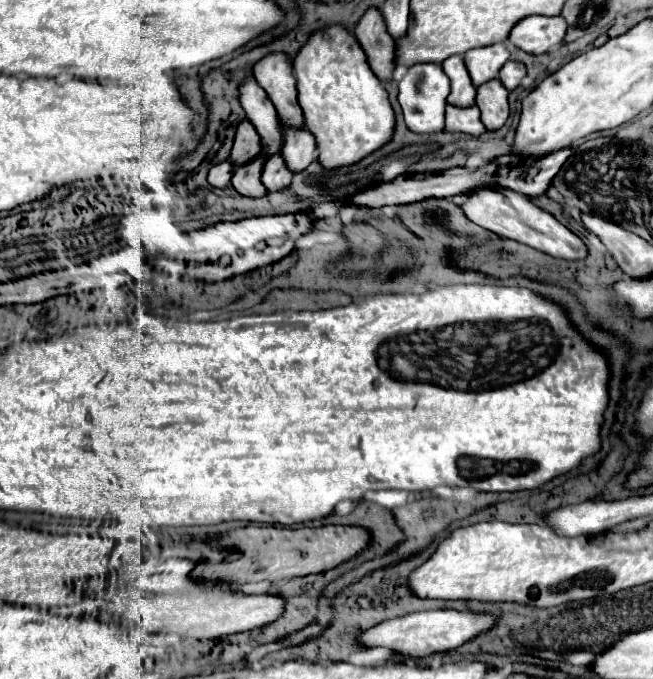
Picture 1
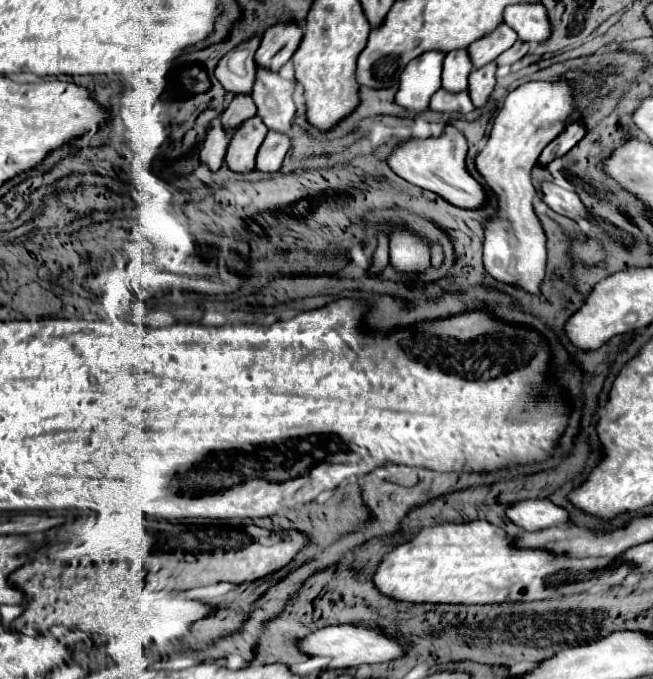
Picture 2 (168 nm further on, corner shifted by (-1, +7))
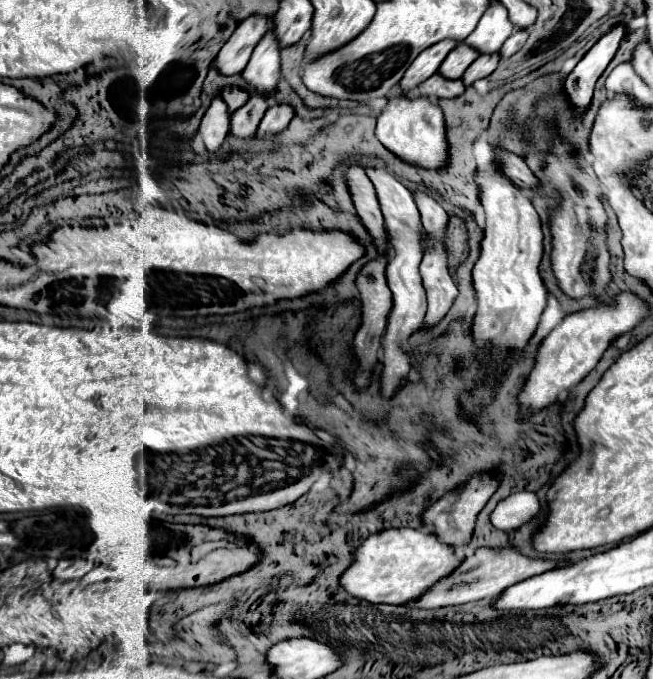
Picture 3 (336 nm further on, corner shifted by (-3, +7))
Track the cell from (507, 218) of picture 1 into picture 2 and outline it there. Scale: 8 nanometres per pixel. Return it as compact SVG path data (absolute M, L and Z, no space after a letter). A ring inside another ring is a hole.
M452 125L446 127L446 131L440 137L430 137L430 139L410 139L406 143L402 143L390 157L388 157L388 165L392 167L392 171L396 175L400 175L402 179L406 179L408 183L414 183L418 187L430 189L434 193L438 193L440 197L444 197L450 205L456 205L460 209L482 209L488 201L488 191L486 187L468 171L466 165L466 157L468 157L468 141L464 139L464 135L454 129Z

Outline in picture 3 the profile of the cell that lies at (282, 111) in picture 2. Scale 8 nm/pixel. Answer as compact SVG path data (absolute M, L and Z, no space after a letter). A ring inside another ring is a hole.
M272 21L268 23L268 31L264 37L256 43L254 53L248 59L246 69L242 71L242 77L252 83L262 95L276 89L280 75L280 41L274 35Z

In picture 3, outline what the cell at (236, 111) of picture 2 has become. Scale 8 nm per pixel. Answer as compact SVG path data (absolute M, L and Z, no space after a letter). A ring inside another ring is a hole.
M224 87L222 89L222 99L228 103L228 109L234 113L236 109L240 109L248 99L250 99L250 95L248 95L248 91L244 91L244 89L240 89L240 87Z

